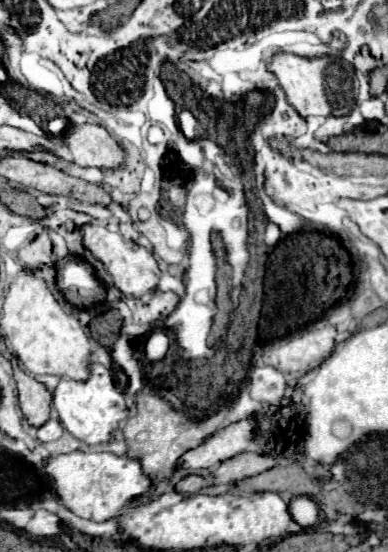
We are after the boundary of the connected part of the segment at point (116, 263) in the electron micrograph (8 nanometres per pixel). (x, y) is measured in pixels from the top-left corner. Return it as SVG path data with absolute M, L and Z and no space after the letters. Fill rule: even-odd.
M93 223L83 225L83 245L85 245L85 249L89 249L93 253L93 257L97 257L105 265L105 269L113 277L115 287L123 295L141 297L147 291L153 291L157 287L161 271L159 271L155 257L145 247L141 247L137 243L127 243L127 241L123 241L123 237L119 233L113 233L107 227L99 227Z

